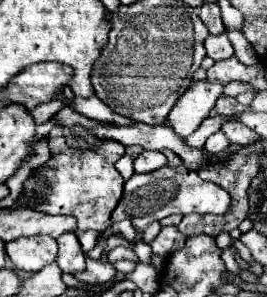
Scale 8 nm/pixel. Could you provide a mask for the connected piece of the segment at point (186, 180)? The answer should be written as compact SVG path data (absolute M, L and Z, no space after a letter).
M164 165L162 169L144 173L144 175L132 175L126 185L124 185L124 195L118 201L112 221L124 221L130 219L134 229L138 233L144 233L144 229L152 221L160 221L172 213L188 215L188 213L214 213L214 215L224 215L226 209L230 207L230 195L208 181L202 181L196 171L186 169L184 165L180 167L168 167Z

